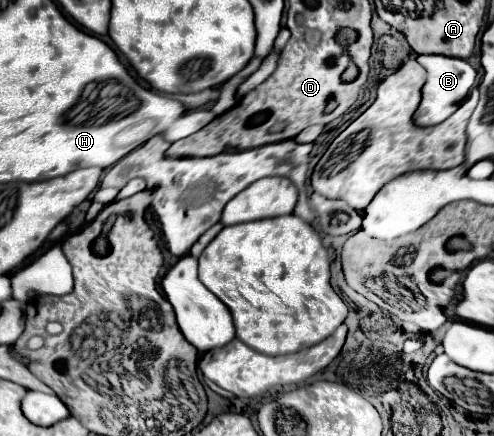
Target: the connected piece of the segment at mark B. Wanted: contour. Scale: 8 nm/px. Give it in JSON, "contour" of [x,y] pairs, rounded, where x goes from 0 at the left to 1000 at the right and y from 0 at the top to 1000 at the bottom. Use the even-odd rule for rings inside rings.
{"contour":[[[846,126],[846,144],[862,158],[866,181],[854,200],[854,232],[838,259],[838,282],[850,291],[887,287],[911,268],[931,245],[935,227],[951,213],[955,195],[964,190],[964,163],[947,140],[903,126]]]}

